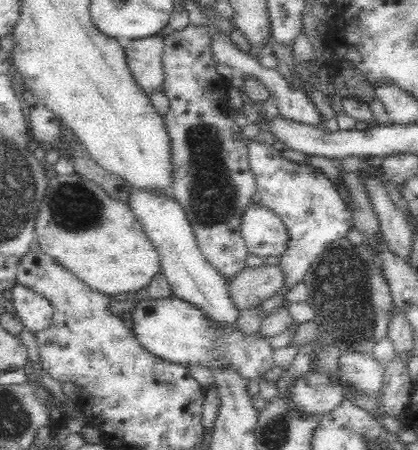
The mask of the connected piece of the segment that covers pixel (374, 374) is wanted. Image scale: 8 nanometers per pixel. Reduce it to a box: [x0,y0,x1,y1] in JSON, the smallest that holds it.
[338,352,384,396]

